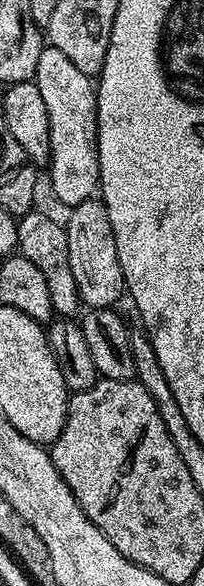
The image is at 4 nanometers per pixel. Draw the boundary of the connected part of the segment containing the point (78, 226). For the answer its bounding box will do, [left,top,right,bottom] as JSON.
[64,198,124,307]

